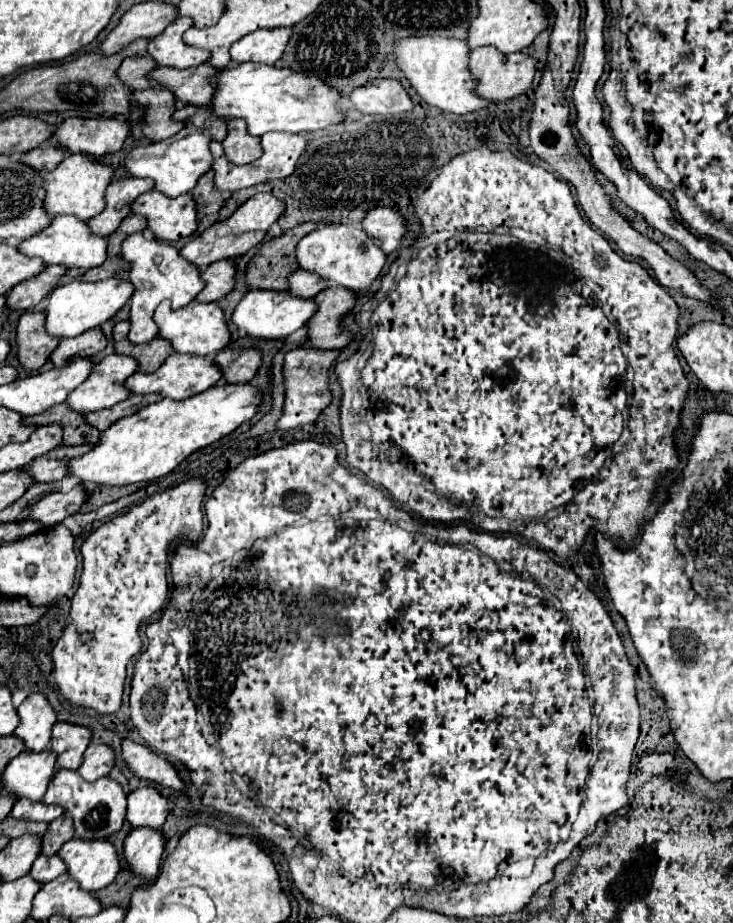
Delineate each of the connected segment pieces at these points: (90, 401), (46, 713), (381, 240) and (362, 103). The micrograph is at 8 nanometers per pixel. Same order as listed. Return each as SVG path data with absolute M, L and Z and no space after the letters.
M110 354L98 364L94 364L90 376L68 394L66 404L74 412L94 412L110 408L122 398L128 398L124 390L124 378L132 376L136 370L136 360L132 356Z
M30 694L18 708L20 724L14 736L24 742L30 752L42 752L50 748L50 732L56 722L56 712L42 694Z
M390 208L368 210L362 220L362 228L384 252L394 252L400 246L400 238L406 230L404 220Z
M374 80L348 94L362 114L400 114L412 110L412 100L398 80Z

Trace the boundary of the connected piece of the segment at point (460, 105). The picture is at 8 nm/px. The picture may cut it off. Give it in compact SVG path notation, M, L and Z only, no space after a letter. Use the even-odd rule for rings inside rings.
M408 36L396 40L392 44L392 52L400 72L404 72L410 86L428 106L436 106L452 114L468 114L490 104L474 94L474 78L468 70L468 48L464 40L442 36Z

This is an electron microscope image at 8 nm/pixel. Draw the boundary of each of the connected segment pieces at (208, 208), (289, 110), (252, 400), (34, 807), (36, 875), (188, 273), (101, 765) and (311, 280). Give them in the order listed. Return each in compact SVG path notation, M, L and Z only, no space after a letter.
M208 170L194 186L194 190L190 192L194 202L196 202L196 212L200 216L204 214L214 214L220 210L220 206L224 204L224 198L220 192L214 190L212 186L212 170Z
M230 64L226 70L218 70L210 76L210 86L214 88L212 102L208 110L218 118L242 118L246 130L252 136L260 136L272 130L278 132L310 132L336 124L344 118L344 110L338 106L336 90L328 88L316 76L296 74L286 68L276 68L268 64Z
M218 384L182 402L160 400L132 416L116 420L100 434L100 442L66 466L68 476L78 476L84 486L128 486L166 476L192 452L228 436L256 414L260 390L250 384Z
M18 798L10 816L18 818L18 820L52 822L62 816L62 810L60 810L60 806L42 806L42 802L28 802L26 798Z
M38 856L36 862L32 864L32 870L30 870L30 876L38 882L38 884L46 884L54 878L58 878L60 874L66 872L66 866L64 862L60 862L60 858L52 856L52 858L44 858L44 856Z
M140 232L128 236L122 242L122 258L130 264L130 276L128 282L134 286L134 294L130 296L130 334L128 340L132 344L144 344L156 338L156 324L152 322L152 314L158 308L162 300L170 300L172 308L182 308L190 304L196 294L204 288L204 282L200 278L200 272L196 266L186 262L174 246L168 246L166 242L146 240Z
M90 744L84 752L82 766L76 770L86 782L94 782L106 776L114 768L114 752L104 744Z
M306 270L292 272L286 278L286 282L288 282L288 294L292 294L296 298L312 298L322 288L326 288L326 282L320 282L320 278L316 278L316 274L308 274Z

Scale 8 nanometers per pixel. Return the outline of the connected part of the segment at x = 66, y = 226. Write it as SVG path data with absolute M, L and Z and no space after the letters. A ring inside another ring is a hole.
M56 216L56 218L52 218L48 228L18 242L18 250L22 254L26 254L30 258L32 256L42 258L46 266L60 264L60 266L66 266L68 270L72 270L72 268L88 270L88 268L100 266L100 262L104 262L104 254L106 254L104 246L106 246L106 238L92 236L86 222L80 222L76 216Z

